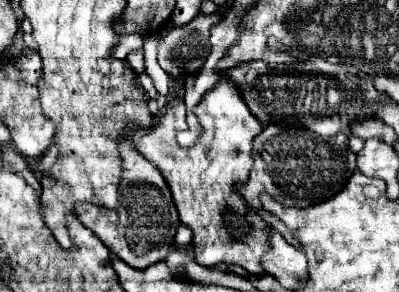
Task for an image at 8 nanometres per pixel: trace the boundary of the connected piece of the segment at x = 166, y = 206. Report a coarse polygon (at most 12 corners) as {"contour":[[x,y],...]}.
{"contour":[[123,139],[119,207],[75,205],[111,253],[145,269],[179,227],[161,171]]}

